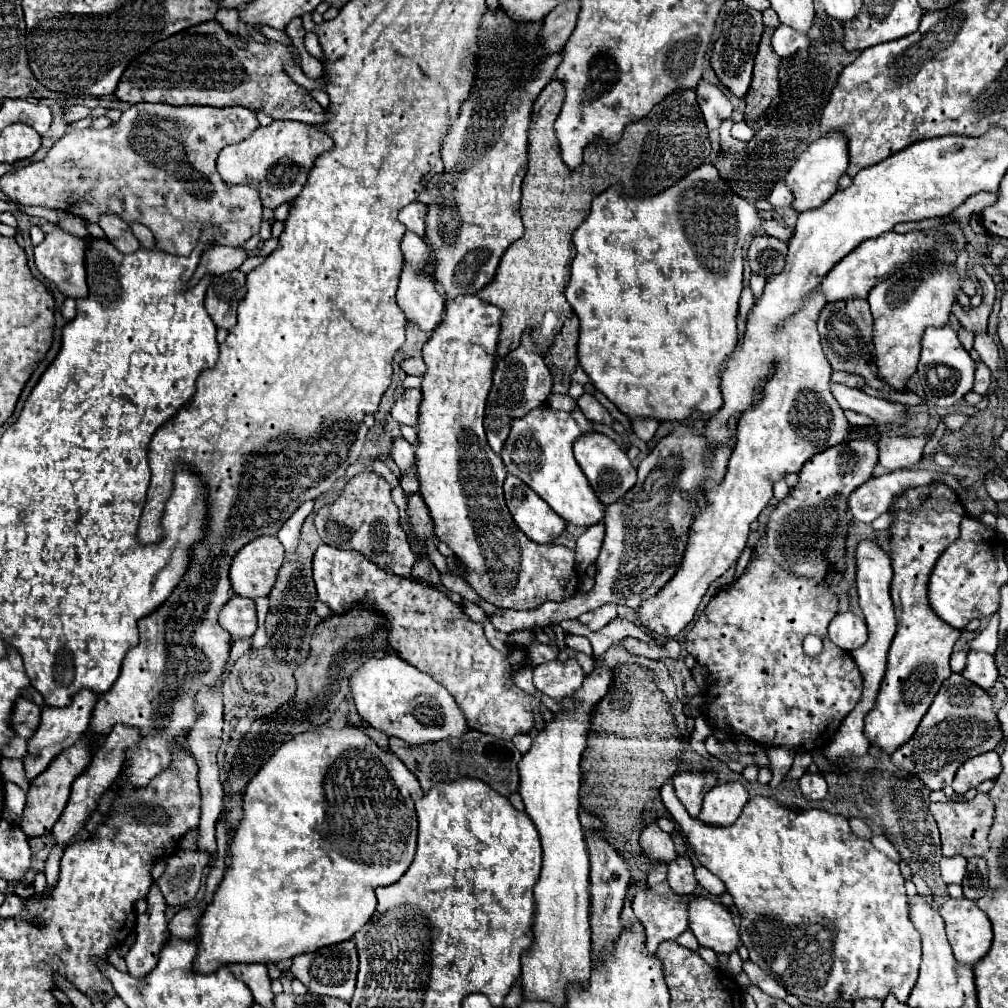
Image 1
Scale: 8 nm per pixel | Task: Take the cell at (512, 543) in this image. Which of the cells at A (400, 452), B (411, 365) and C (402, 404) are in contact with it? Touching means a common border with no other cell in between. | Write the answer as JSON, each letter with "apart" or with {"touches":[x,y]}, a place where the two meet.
{"A":{"touches":[414,456]},"B":{"touches":[425,365]},"C":{"touches":[419,407]}}

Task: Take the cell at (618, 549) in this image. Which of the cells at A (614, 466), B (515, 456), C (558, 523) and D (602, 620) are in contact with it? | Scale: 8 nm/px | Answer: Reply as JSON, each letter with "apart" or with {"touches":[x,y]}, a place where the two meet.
{"A":{"touches":[628,490]},"B":{"touches":[604,513]},"C":"apart","D":{"touches":[598,607]}}

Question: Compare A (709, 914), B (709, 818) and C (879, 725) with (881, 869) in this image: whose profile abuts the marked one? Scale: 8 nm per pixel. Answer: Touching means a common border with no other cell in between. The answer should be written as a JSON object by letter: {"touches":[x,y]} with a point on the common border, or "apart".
{"A":{"touches":[739,933]},"B":{"touches":[727,825]},"C":"apart"}

